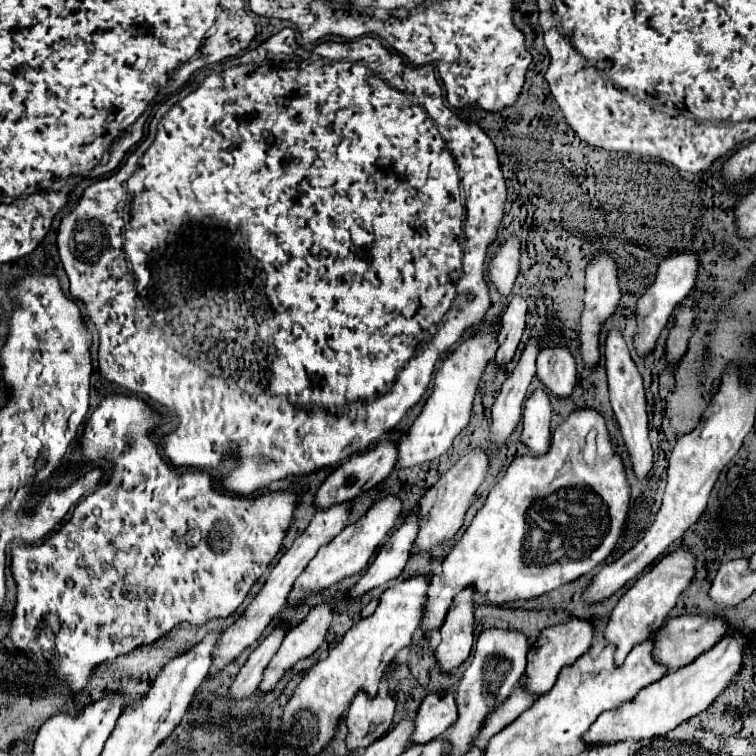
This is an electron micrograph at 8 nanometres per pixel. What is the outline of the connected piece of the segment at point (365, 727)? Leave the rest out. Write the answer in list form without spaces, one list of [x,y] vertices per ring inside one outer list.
[[[359,690],[347,714],[347,728],[349,728],[347,748],[349,750],[367,748],[373,740],[381,738],[391,726],[393,712],[395,700],[391,694],[383,698],[379,694],[369,696],[365,694],[365,690]]]

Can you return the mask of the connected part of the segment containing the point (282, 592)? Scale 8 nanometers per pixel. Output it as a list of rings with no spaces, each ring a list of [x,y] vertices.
[[[345,502],[345,504],[331,506],[331,508],[325,510],[325,512],[317,512],[317,514],[313,516],[313,520],[311,520],[311,524],[307,526],[307,530],[295,538],[293,546],[291,546],[291,548],[279,558],[279,562],[273,566],[273,570],[271,570],[269,578],[267,578],[265,586],[263,586],[261,592],[255,596],[255,600],[249,604],[249,608],[245,610],[245,614],[243,614],[233,626],[229,626],[229,628],[223,632],[223,638],[221,638],[221,642],[217,644],[215,660],[213,660],[213,666],[211,666],[211,672],[209,672],[209,674],[215,674],[217,670],[223,668],[223,664],[235,660],[235,658],[243,652],[243,648],[251,646],[251,644],[261,636],[261,632],[265,630],[265,626],[267,626],[267,624],[279,614],[279,610],[283,608],[283,604],[285,604],[285,600],[287,600],[287,594],[289,594],[291,588],[293,588],[293,582],[295,582],[297,576],[305,570],[305,566],[309,564],[309,560],[317,554],[317,550],[319,550],[323,544],[331,542],[331,540],[345,528],[345,524],[347,524],[347,514],[349,514],[349,504]]]

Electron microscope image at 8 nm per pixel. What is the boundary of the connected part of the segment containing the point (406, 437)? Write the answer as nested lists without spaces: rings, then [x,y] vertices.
[[[501,316],[497,318],[497,326],[489,334],[473,334],[443,362],[441,370],[435,376],[433,392],[425,400],[421,414],[415,418],[413,426],[405,434],[401,434],[399,442],[397,442],[399,454],[397,454],[395,470],[403,470],[409,466],[439,458],[441,454],[445,454],[451,448],[455,436],[469,424],[471,402],[477,392],[481,372],[493,360],[495,350],[497,350],[495,338],[497,338],[497,330],[499,330],[499,320],[501,320]]]

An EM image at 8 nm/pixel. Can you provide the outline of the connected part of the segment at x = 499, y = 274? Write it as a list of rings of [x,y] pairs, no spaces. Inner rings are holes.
[[[507,238],[497,250],[493,262],[489,264],[489,278],[497,286],[501,296],[511,294],[511,286],[519,274],[519,240]]]

